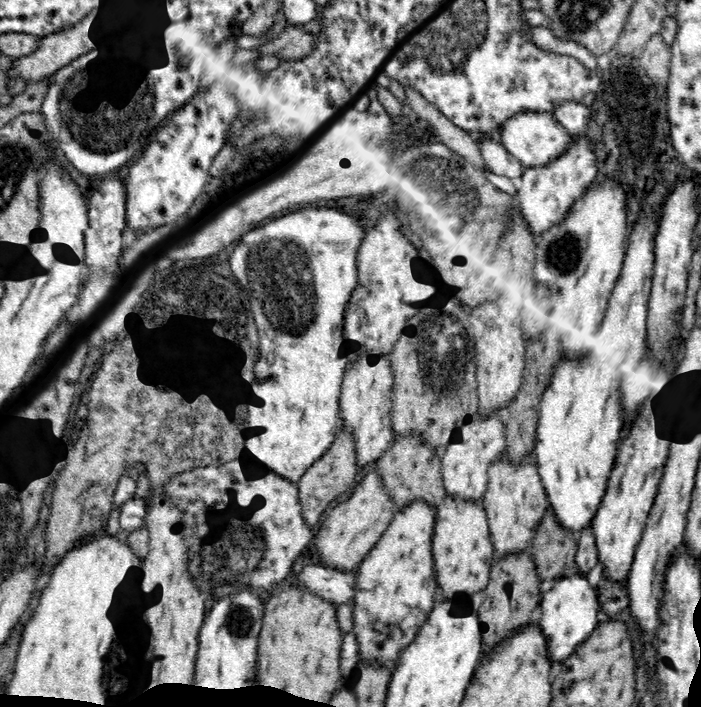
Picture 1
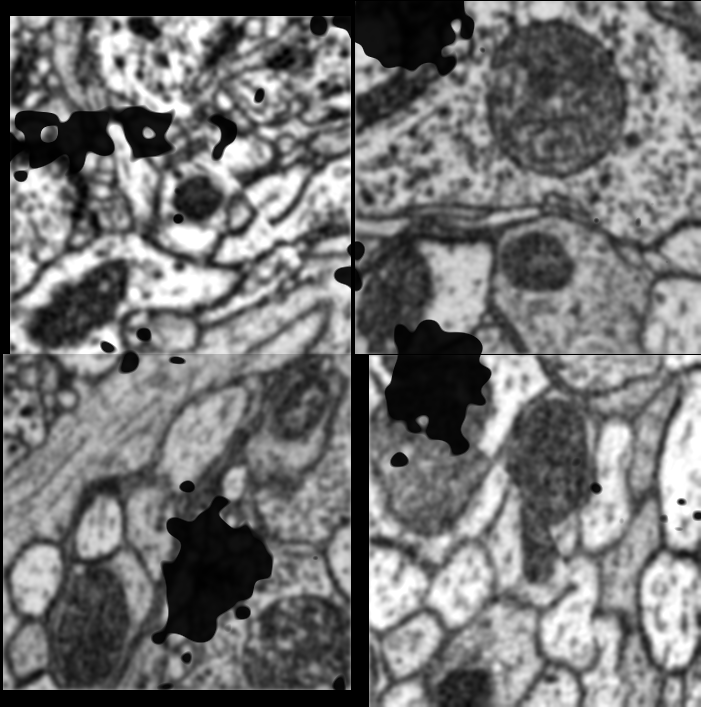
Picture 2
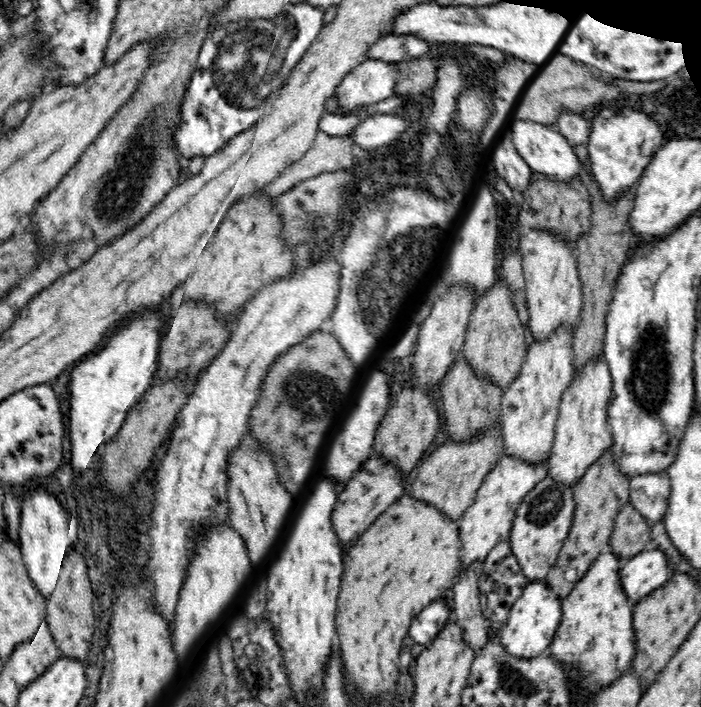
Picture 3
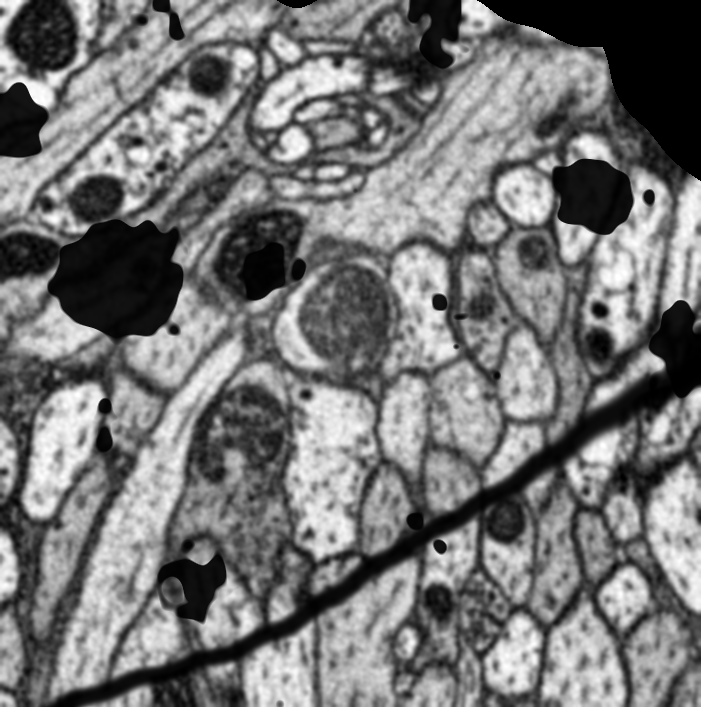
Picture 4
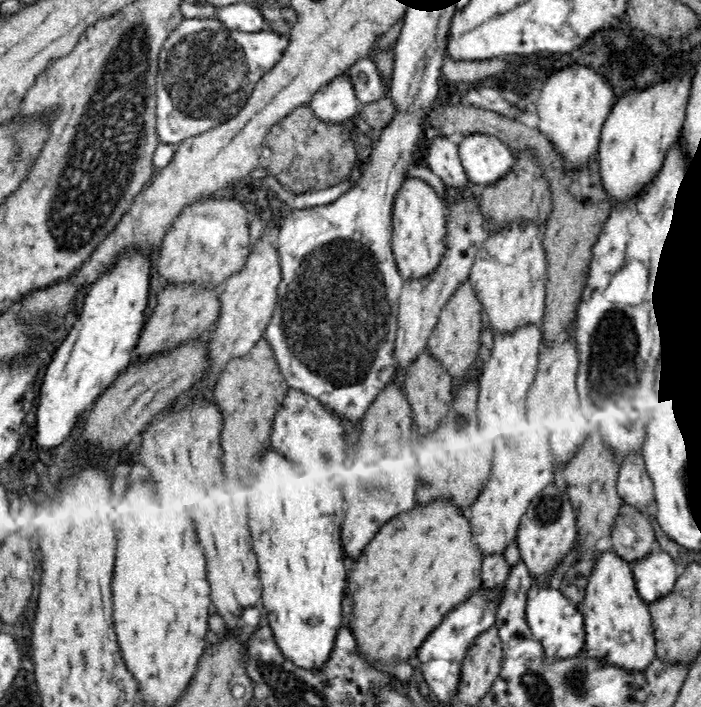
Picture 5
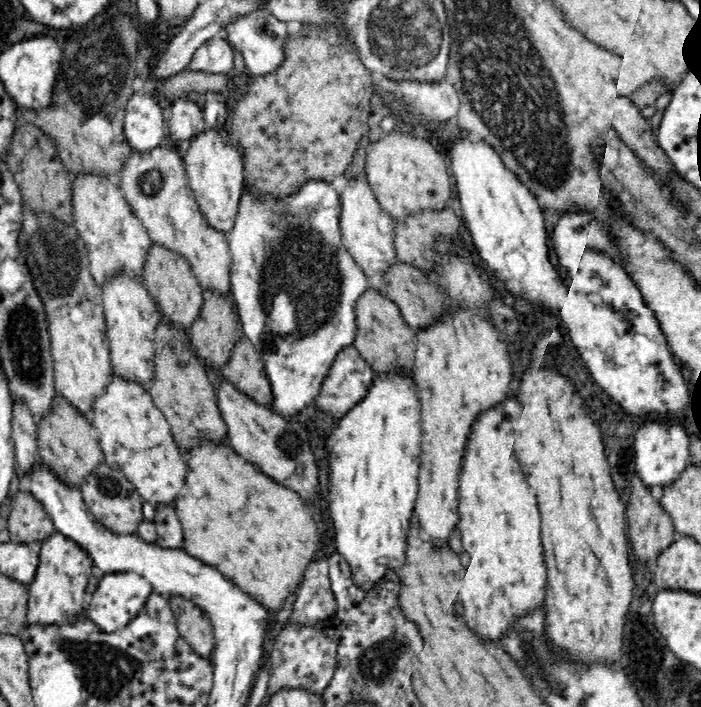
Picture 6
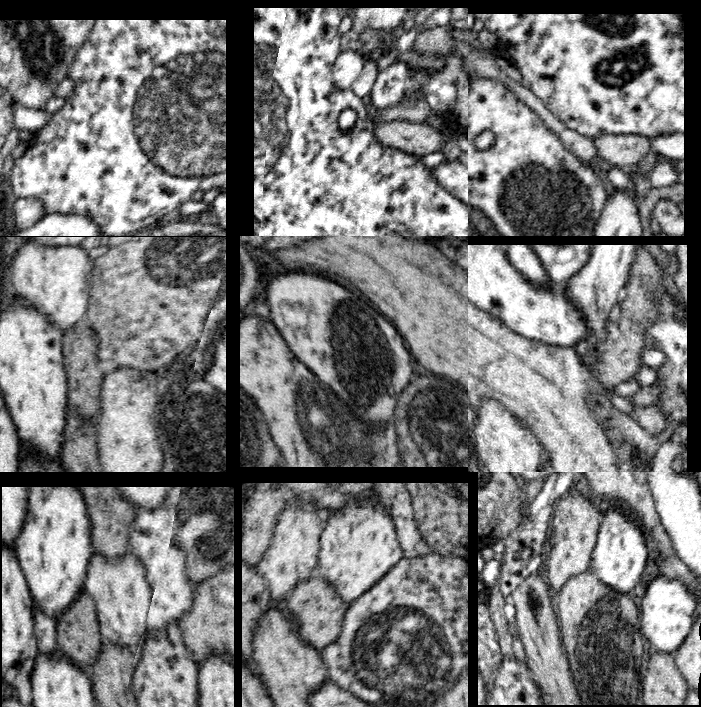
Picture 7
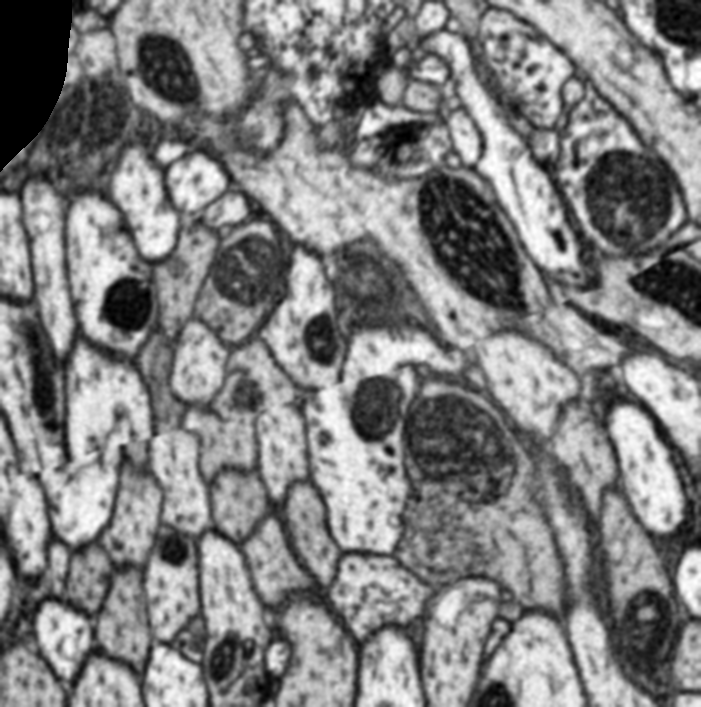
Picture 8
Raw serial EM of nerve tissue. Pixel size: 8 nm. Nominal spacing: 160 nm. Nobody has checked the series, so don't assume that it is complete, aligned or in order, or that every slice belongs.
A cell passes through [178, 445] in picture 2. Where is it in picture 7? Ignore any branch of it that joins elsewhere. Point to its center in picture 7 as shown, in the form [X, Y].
[511, 454]

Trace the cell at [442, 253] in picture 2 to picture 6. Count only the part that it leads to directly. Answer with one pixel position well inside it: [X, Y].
[346, 382]

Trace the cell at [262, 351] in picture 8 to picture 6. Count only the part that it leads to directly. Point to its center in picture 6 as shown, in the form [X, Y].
[169, 277]

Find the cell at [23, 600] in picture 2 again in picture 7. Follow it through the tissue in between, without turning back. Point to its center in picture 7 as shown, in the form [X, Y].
[668, 614]

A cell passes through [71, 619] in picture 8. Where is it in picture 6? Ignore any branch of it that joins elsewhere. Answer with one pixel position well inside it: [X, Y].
[13, 559]

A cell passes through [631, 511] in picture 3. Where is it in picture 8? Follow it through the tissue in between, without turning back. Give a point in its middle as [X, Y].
[88, 574]

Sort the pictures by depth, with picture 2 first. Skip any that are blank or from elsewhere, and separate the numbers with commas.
2, 7, 1, 8, 4, 3, 5, 6

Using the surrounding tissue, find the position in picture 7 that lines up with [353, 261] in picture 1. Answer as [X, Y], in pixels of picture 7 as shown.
[297, 335]

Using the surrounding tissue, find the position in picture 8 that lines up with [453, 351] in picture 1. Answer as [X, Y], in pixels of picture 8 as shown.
[236, 403]

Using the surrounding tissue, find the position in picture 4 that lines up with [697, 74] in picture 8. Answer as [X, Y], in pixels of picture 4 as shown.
[40, 94]

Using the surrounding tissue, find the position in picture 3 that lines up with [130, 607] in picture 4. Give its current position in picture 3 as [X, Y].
[194, 572]

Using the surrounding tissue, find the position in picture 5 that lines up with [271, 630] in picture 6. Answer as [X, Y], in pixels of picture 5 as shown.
[409, 656]

